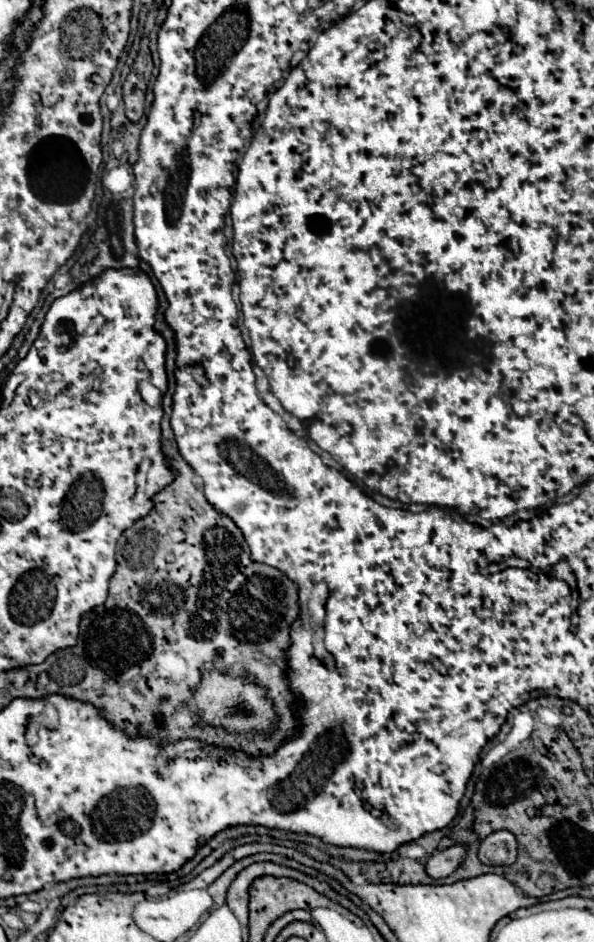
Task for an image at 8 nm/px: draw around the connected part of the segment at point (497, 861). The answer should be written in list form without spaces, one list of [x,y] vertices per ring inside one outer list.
[[[496,831],[480,843],[478,859],[484,865],[512,865],[516,861],[516,849],[516,837],[510,831]]]

